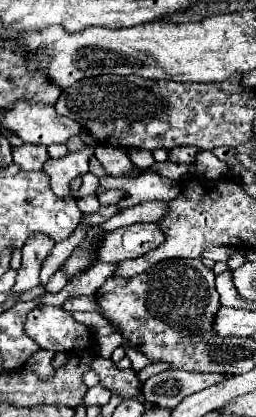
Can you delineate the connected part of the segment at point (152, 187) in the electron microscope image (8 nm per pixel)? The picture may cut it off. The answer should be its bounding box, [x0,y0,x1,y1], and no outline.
[97,171,181,211]

